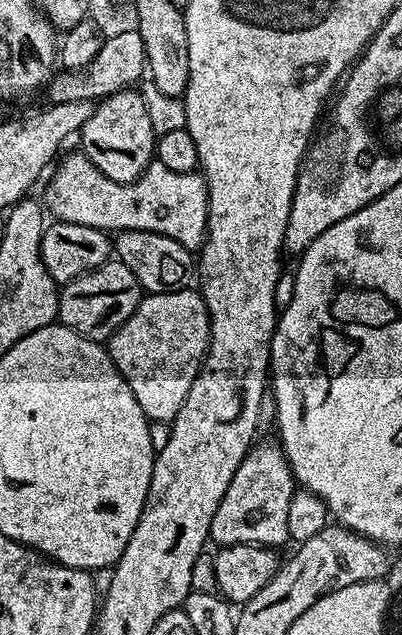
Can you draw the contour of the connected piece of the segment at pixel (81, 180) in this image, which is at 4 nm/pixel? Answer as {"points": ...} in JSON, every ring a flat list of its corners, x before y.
{"points":[[74,150,70,156,64,156,60,157,59,163,52,169,53,177,45,188,43,199,44,207,54,221,91,226,110,234,154,232,190,250,200,249,204,244,209,199,205,177,200,171,167,170,163,162,154,159,139,179,132,180,130,184,120,184,102,174,85,157,84,152]]}

